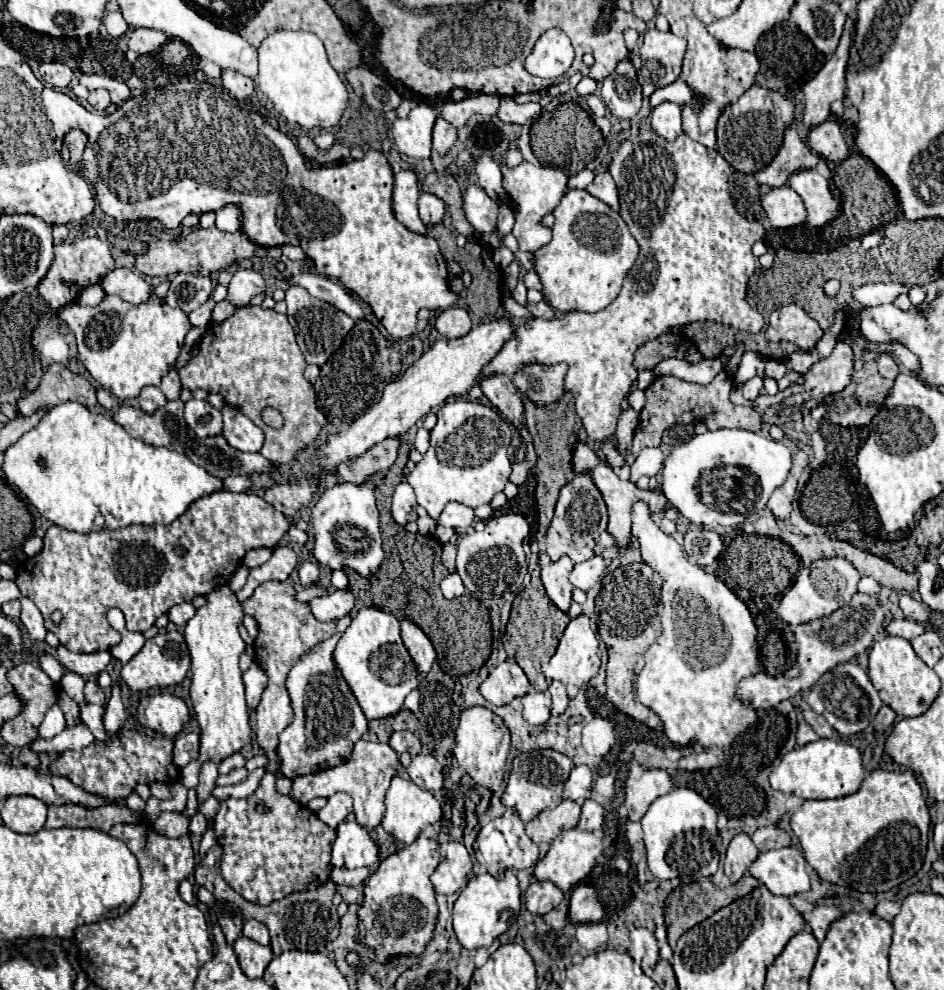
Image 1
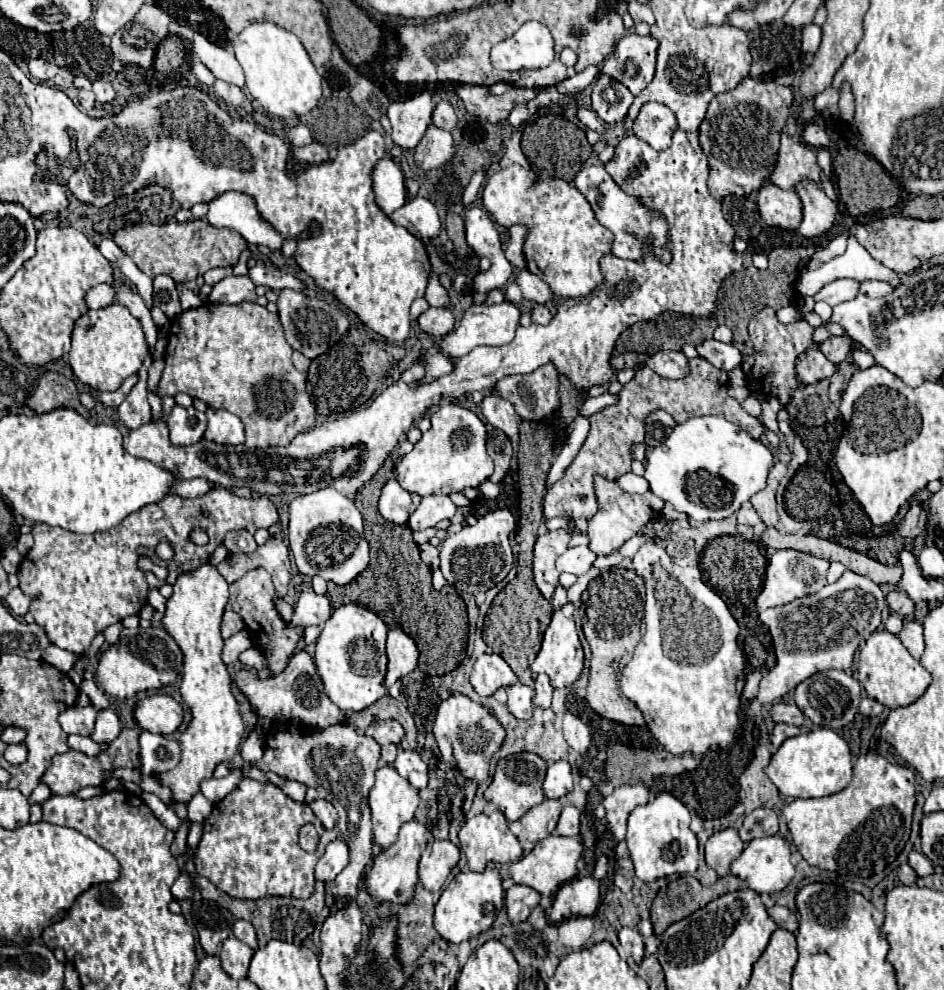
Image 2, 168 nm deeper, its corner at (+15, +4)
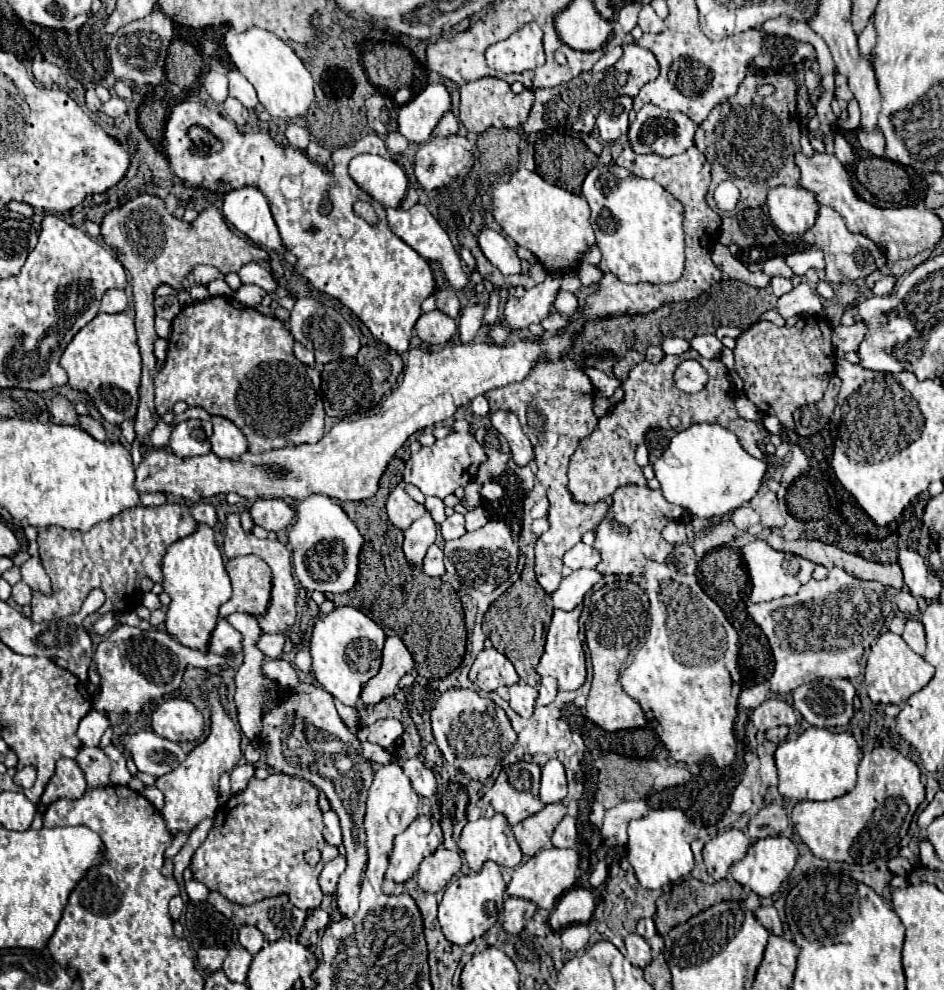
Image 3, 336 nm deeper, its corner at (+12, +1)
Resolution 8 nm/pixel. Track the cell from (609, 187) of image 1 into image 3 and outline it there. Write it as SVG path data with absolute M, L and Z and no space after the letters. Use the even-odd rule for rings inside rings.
M596 165L584 179L582 195L590 205L596 245L602 253L600 271L610 271L624 283L672 283L682 277L682 205L662 185L634 177L618 165Z

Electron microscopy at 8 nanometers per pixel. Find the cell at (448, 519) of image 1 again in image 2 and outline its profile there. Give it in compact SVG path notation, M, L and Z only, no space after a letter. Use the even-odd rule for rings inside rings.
M425 496L417 510L409 516L411 530L425 530L437 526L441 520L451 518L457 512L457 506L451 502L449 496Z

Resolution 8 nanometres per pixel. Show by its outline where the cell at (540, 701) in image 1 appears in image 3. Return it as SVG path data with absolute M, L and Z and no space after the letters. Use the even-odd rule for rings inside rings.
M520 681L520 683L510 687L510 707L522 717L530 717L532 715L536 697L538 697L538 691L534 687L526 685L524 681Z

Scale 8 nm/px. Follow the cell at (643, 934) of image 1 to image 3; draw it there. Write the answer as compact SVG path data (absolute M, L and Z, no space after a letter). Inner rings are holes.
M628 935L626 939L624 939L624 943L626 943L626 949L628 949L628 955L626 955L626 959L630 961L634 967L646 967L648 963L651 963L651 949L650 945L646 943L646 939L644 937L640 937L640 935Z

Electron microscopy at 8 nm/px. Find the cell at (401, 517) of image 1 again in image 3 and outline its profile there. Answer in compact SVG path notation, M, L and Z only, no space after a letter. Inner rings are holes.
M398 485L390 497L388 497L388 503L386 503L386 509L388 509L388 519L398 527L398 529L408 529L410 523L420 517L420 513L424 513L424 507L418 505L406 491L402 485Z

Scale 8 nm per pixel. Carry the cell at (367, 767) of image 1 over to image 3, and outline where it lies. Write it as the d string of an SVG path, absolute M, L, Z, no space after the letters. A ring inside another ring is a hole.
M284 659L264 661L262 671L268 679L278 681L284 691L284 697L278 707L264 715L264 727L260 733L262 761L268 763L274 773L286 773L310 781L328 797L330 807L332 811L336 811L342 825L342 837L348 859L348 867L340 875L336 887L336 905L342 917L354 917L354 913L358 911L360 881L368 861L364 845L364 813L374 769L370 761L362 757L360 739L338 717L330 693L310 683L298 681L294 667Z

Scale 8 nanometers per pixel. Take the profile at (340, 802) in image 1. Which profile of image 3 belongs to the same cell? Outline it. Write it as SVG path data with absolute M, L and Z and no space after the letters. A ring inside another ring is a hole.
M330 809L324 813L324 839L330 843L330 845L340 845L342 843L342 831L340 831L340 823L338 823L338 817L336 813Z

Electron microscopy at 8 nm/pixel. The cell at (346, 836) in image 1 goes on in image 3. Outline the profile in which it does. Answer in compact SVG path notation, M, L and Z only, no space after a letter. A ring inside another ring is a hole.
M338 855L324 865L324 869L320 873L320 887L322 887L324 895L334 893L338 877L344 873L344 869L346 869L346 857L344 855Z

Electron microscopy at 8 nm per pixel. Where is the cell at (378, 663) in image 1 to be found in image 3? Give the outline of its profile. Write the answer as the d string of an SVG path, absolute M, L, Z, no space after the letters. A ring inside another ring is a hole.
M338 607L332 613L320 617L314 625L310 653L312 653L312 673L316 681L344 705L356 707L360 703L362 687L372 679L382 663L384 631L370 617L354 607Z

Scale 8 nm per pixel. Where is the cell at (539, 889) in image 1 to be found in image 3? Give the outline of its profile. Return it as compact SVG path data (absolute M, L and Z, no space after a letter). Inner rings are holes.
M508 897L504 903L504 931L506 933L520 933L524 925L532 919L536 913L536 905L528 899L518 899L518 897Z

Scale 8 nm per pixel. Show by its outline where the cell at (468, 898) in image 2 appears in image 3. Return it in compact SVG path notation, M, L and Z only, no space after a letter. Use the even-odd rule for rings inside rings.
M486 861L480 873L454 877L444 891L444 897L438 905L438 921L444 937L454 945L468 945L476 937L482 937L496 921L502 911L506 883L502 879L500 867L494 861Z

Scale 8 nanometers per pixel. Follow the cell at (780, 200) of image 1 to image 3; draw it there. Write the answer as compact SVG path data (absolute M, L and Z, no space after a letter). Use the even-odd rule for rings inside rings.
M774 187L768 191L768 213L776 229L786 235L802 235L808 231L818 213L814 193L800 187Z

